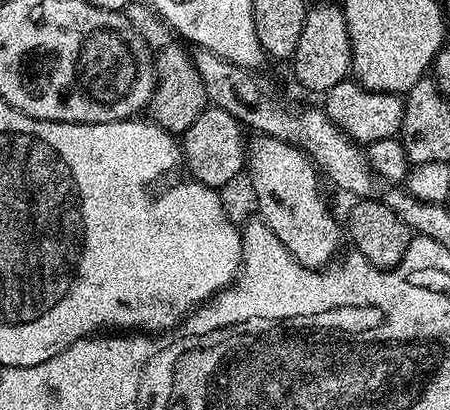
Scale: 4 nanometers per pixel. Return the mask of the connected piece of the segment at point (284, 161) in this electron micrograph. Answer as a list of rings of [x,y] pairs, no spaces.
[[[255,134],[253,138],[254,140],[251,138],[248,143],[248,175],[250,171],[250,187],[254,190],[254,199],[258,202],[259,213],[262,214],[259,215],[261,222],[265,223],[268,229],[272,229],[276,237],[280,237],[284,249],[288,249],[292,257],[300,261],[300,265],[315,269],[327,266],[339,254],[338,246],[341,245],[342,239],[344,243],[344,231],[339,220],[338,223],[334,220],[334,215],[322,196],[323,180],[318,168],[299,147],[276,141],[267,135]]]

